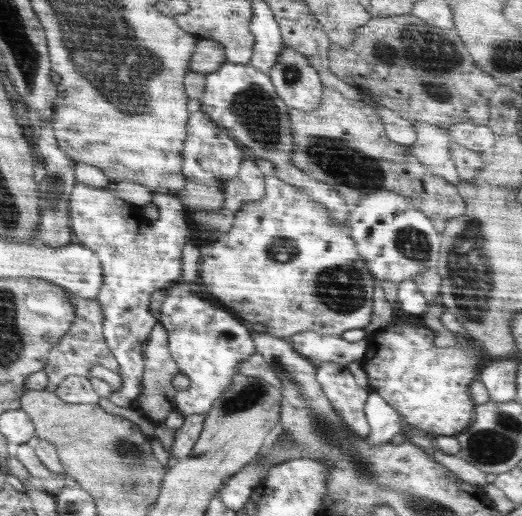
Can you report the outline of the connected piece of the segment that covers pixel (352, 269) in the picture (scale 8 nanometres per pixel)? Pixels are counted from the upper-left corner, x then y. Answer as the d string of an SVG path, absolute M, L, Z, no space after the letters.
M266 176L268 188L262 200L246 204L236 214L236 224L219 240L201 246L198 280L222 304L232 308L247 326L262 324L266 333L288 339L300 332L341 336L346 330L365 329L374 310L375 285L378 283L359 255L350 227L334 222L328 210L276 176Z

